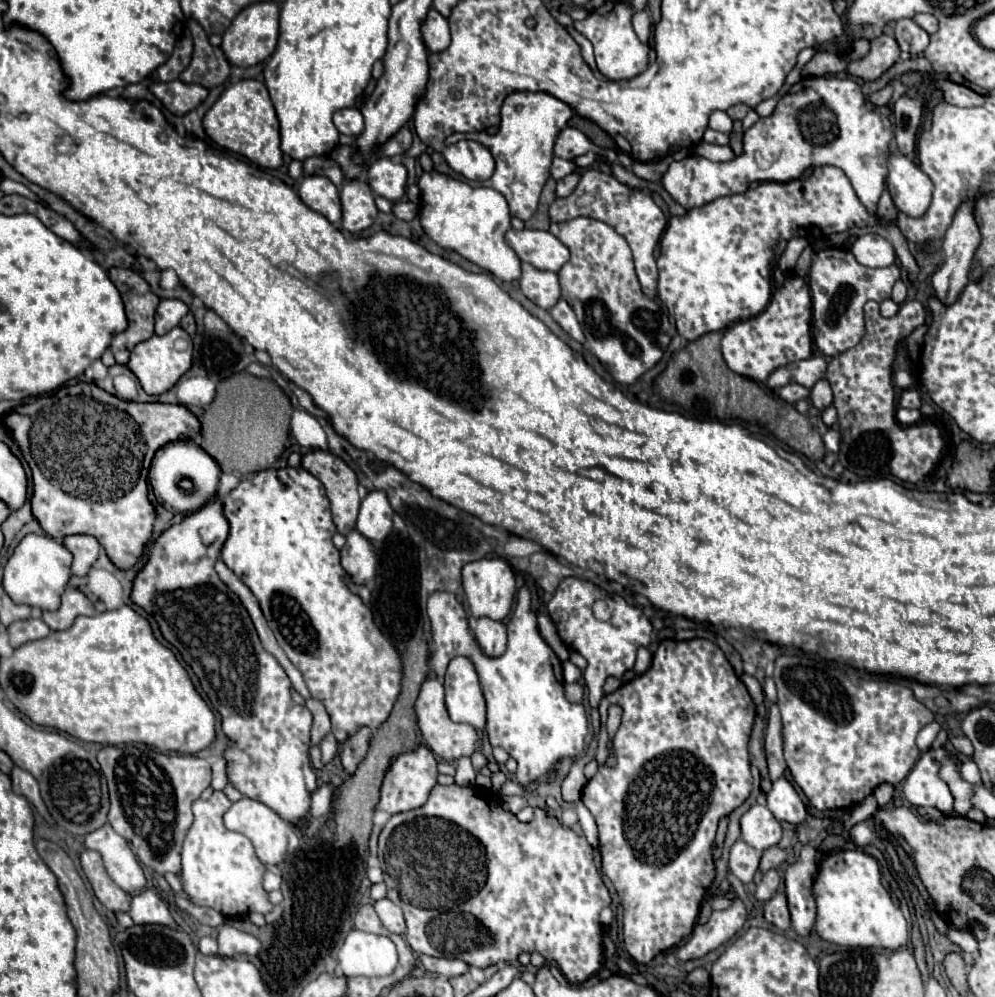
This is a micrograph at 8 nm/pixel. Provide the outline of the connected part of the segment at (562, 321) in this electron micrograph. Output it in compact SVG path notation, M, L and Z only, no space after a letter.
M559 300L551 310L551 316L553 320L577 342L585 342L585 336L583 336L583 330L575 318L575 312L571 310L571 306L565 302L565 300Z

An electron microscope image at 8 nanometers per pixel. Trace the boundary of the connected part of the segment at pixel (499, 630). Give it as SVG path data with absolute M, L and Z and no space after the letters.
M479 618L475 622L475 638L483 654L495 658L501 656L507 648L507 628L503 622L495 622L489 618Z

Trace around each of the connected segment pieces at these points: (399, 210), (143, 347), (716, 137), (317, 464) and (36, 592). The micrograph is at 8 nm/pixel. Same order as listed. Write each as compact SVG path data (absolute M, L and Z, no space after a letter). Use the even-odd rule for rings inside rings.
M401 200L401 202L393 204L393 214L401 220L413 220L417 216L417 204L413 204L409 200Z
M175 326L171 332L167 332L165 336L151 336L145 342L139 342L133 352L131 352L131 360L127 364L127 368L137 376L141 388L151 394L151 396L159 396L167 390L171 390L177 380L191 368L191 354L193 354L193 342L191 336Z
M707 128L707 130L704 132L702 140L704 140L707 143L728 145L730 138L727 134L723 134L721 132L717 132L715 130ZM709 136L711 136L711 138L709 138Z
M329 450L307 452L301 460L301 466L323 482L327 498L331 502L333 522L341 534L349 534L355 528L361 504L357 492L359 482L353 468Z
M27 534L5 566L3 588L15 604L27 604L39 610L57 610L65 584L71 578L71 562L73 556L61 542L55 542L49 536Z

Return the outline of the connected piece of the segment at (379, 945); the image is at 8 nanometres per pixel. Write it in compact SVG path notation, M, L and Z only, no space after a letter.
M351 930L339 954L341 972L351 976L389 976L397 966L395 944L387 936Z

